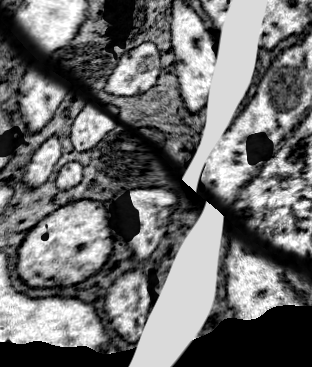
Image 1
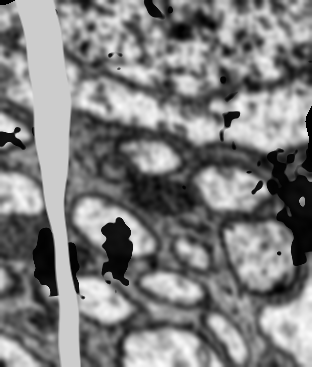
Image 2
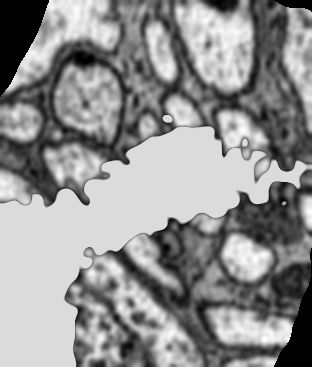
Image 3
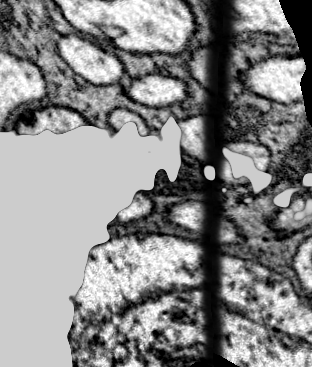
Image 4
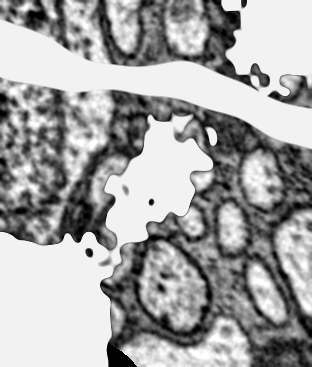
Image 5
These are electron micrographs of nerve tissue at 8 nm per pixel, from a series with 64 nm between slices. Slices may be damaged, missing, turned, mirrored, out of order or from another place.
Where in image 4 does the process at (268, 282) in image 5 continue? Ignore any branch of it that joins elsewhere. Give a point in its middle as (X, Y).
(99, 66)

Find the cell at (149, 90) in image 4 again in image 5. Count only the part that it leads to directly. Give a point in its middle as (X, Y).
(233, 231)

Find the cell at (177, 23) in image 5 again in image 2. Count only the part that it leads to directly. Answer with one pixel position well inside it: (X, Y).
(13, 194)

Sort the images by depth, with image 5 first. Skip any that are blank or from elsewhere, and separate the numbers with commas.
5, 1, 2, 3, 4

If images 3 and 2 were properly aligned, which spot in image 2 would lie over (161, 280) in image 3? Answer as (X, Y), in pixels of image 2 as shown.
(103, 133)

